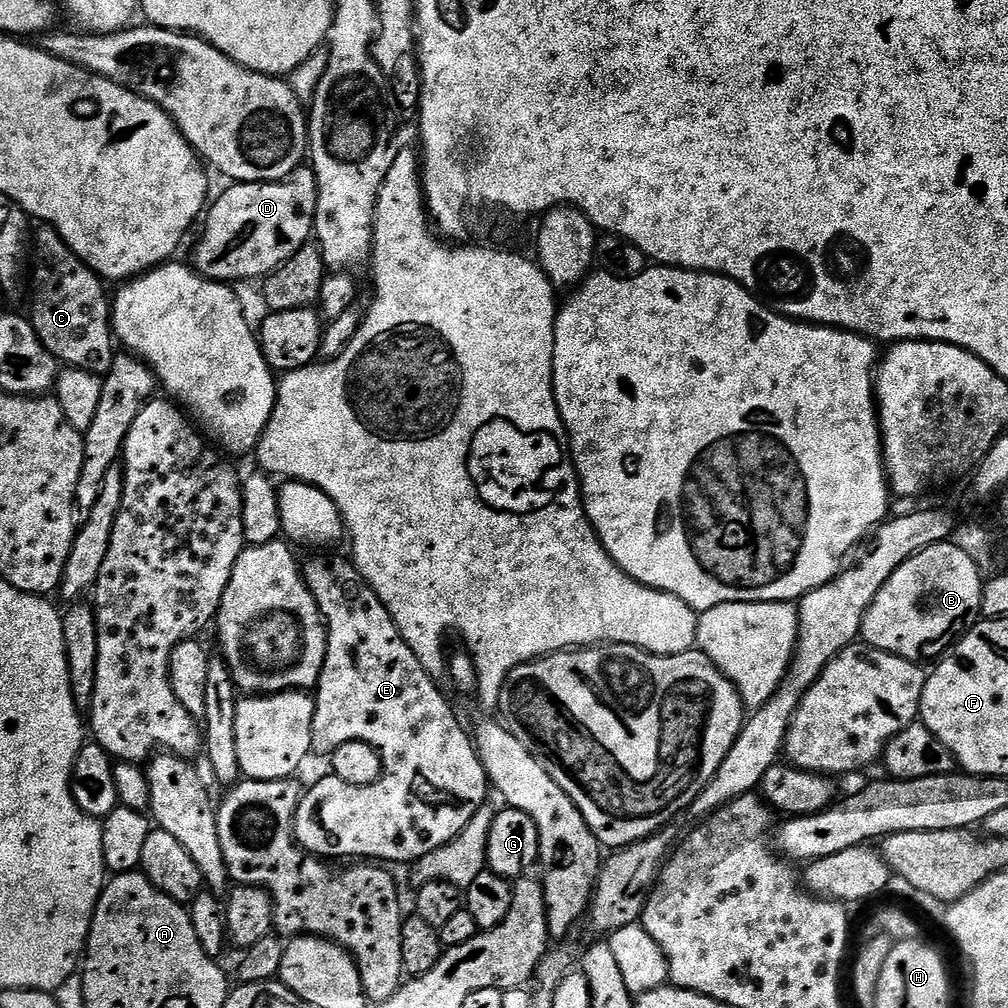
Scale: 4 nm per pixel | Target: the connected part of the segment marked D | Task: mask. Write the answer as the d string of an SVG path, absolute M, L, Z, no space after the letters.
M301 166L289 179L275 184L236 182L228 187L232 188L211 201L202 220L204 233L191 260L195 271L206 279L217 282L259 281L277 272L313 239L318 194L316 176L311 167Z

